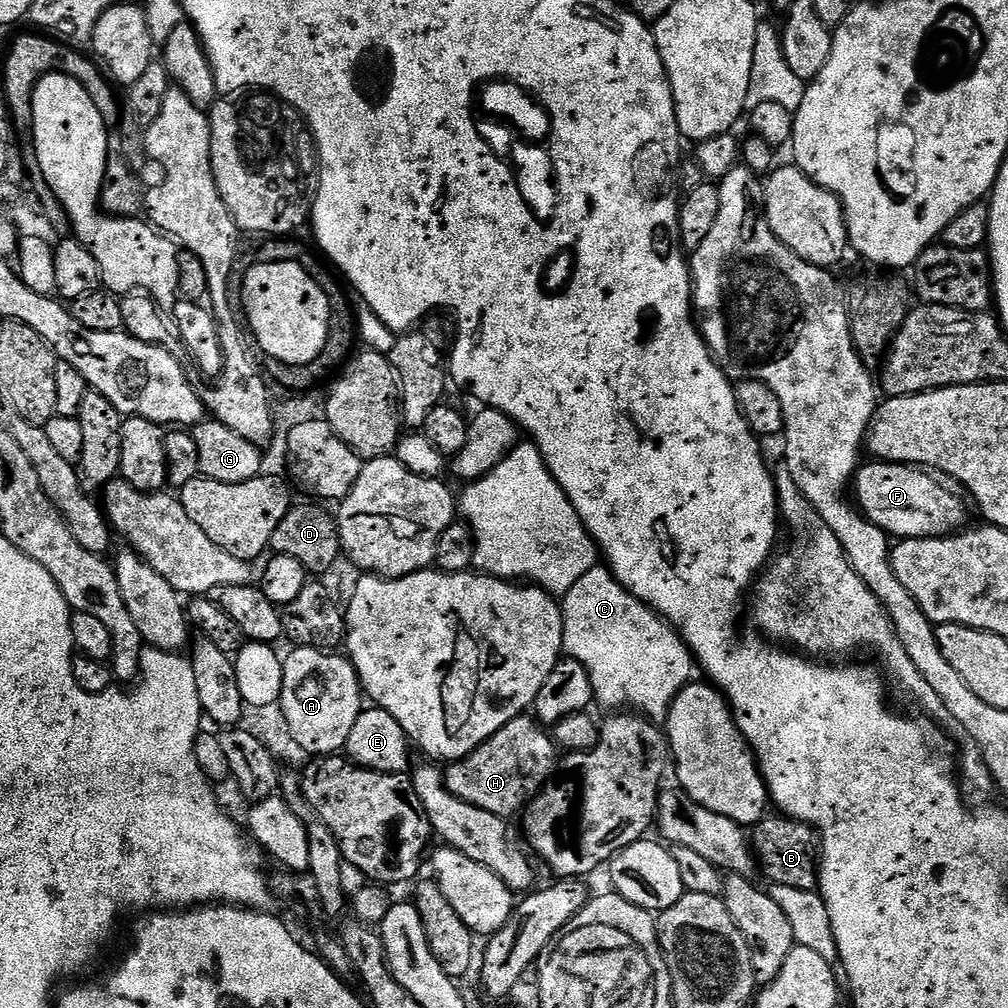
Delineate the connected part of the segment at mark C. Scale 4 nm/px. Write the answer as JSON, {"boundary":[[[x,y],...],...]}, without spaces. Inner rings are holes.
{"boundary":[[[606,566],[586,570],[562,598],[564,609],[564,652],[586,666],[597,705],[608,710],[635,710],[653,722],[664,722],[675,696],[693,679],[694,657],[680,633],[638,598],[628,593]]]}

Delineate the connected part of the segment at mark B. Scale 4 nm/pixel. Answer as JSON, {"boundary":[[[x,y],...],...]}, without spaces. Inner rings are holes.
{"boundary":[[[783,814],[765,815],[750,832],[750,847],[759,871],[769,885],[794,886],[794,890],[817,891],[818,836],[812,825]]]}

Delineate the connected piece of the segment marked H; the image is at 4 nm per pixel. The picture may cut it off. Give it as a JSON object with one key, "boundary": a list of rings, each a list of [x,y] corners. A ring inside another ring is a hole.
{"boundary":[[[531,715],[515,716],[510,722],[506,722],[506,726],[502,726],[502,730],[498,730],[476,747],[469,756],[451,761],[442,772],[444,785],[450,790],[450,794],[462,798],[462,802],[470,806],[490,810],[490,814],[495,816],[512,818],[530,800],[524,764],[534,763],[536,756],[555,757],[557,752],[557,745],[551,735]]]}

